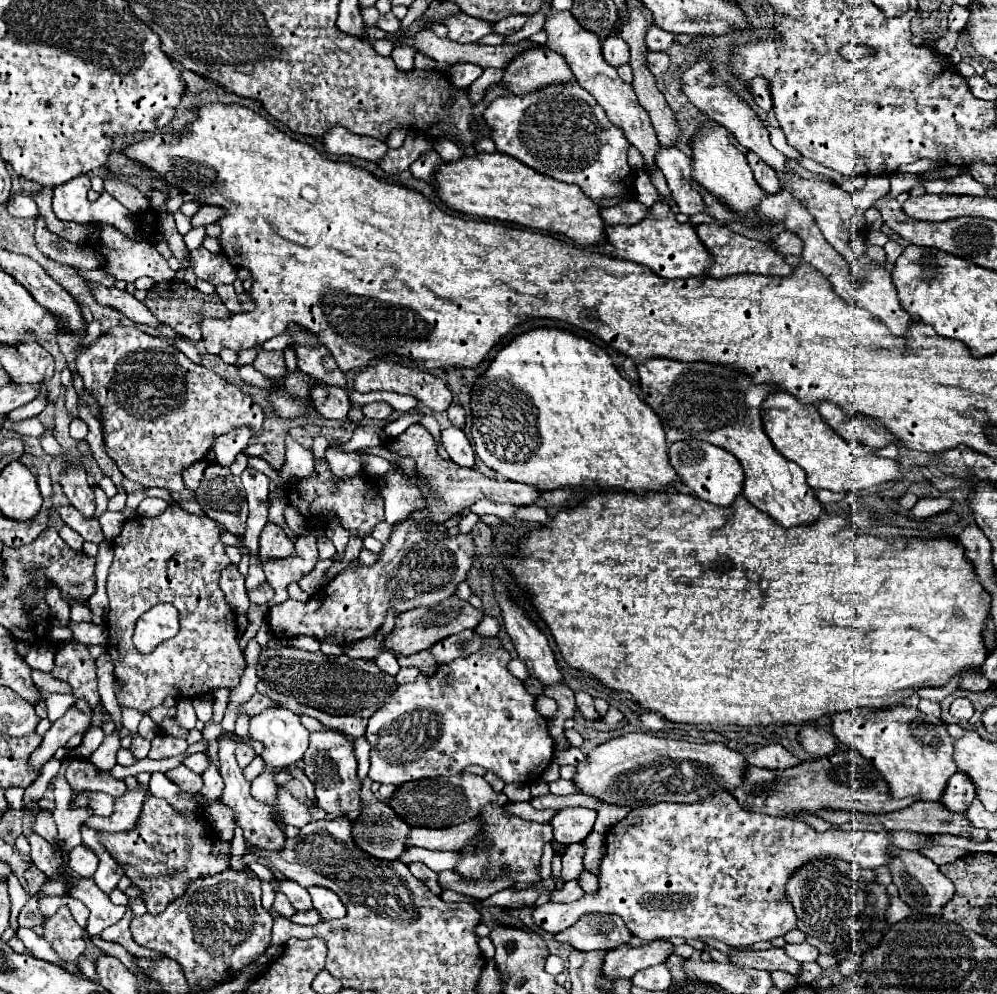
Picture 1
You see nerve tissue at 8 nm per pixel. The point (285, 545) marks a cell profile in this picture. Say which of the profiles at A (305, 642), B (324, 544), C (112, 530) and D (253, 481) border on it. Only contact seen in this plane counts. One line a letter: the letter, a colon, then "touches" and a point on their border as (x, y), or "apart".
A: apart
B: apart
C: apart
D: touches (259, 537)

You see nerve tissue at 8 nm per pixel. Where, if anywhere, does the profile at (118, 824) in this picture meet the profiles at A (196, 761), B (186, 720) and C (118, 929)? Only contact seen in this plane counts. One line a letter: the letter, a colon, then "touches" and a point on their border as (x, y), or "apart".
A: apart
B: apart
C: apart

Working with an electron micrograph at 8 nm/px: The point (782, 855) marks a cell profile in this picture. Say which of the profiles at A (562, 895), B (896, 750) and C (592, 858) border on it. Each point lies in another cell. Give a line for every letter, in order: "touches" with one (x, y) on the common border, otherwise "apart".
A: touches (567, 902)
B: apart
C: touches (603, 855)

